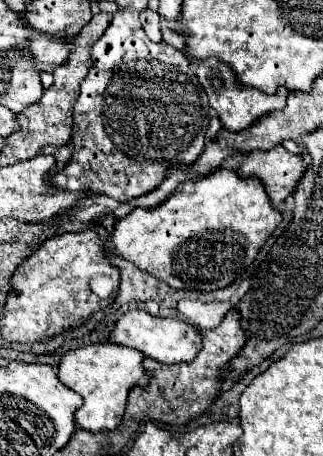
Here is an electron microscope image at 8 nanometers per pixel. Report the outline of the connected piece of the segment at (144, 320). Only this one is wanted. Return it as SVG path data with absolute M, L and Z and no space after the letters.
M131 309L119 317L113 331L109 333L109 341L125 347L133 347L141 351L145 357L155 359L163 365L175 365L183 361L193 361L197 351L201 349L201 335L189 323L175 317L151 317L147 311Z

